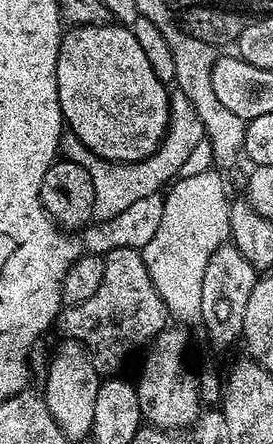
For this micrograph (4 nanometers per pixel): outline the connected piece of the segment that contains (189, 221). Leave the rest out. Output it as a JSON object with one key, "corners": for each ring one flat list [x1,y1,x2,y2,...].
{"corners":[[209,171,197,178,188,189,176,189,164,200,162,220,154,235,142,250,147,271,155,289,162,295,169,316,177,322,188,323,197,317,204,307,205,293,202,278,210,255,225,244,229,231,229,207,231,205,221,174]]}

